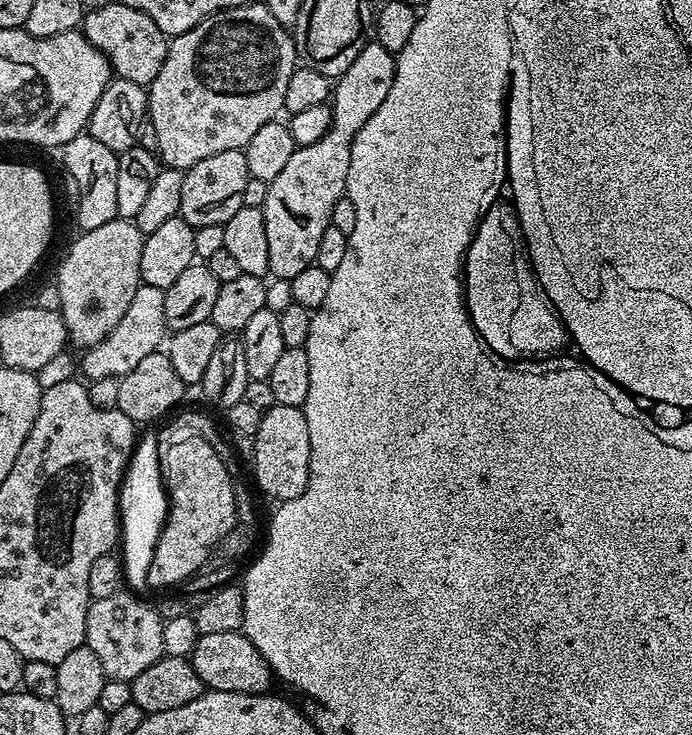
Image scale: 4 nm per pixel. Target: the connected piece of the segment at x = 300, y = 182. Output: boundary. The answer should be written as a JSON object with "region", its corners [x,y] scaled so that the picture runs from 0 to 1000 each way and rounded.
{"region":[[[471,181],[470,185],[460,193],[454,193],[452,197],[436,197],[429,200],[426,205],[419,210],[419,218],[413,222],[413,226],[403,233],[402,239],[387,248],[387,263],[384,264],[382,284],[382,295],[384,297],[384,335],[390,340],[390,362],[387,363],[389,371],[402,380],[410,381],[410,384],[419,384],[436,371],[436,367],[442,367],[444,363],[455,361],[460,351],[457,347],[462,343],[462,336],[468,332],[468,320],[474,316],[474,303],[480,299],[480,293],[486,288],[486,282],[499,271],[497,254],[500,253],[500,237],[506,237],[506,204],[497,204],[500,201],[500,193],[497,196],[486,196],[486,204],[483,204],[483,182]]]}

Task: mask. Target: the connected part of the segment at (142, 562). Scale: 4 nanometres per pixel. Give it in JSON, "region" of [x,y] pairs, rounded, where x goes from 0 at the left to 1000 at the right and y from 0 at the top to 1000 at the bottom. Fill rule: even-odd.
{"region":[[[214,588],[197,600],[191,627],[173,660],[173,694],[171,706],[176,714],[178,788],[191,803],[214,800],[217,765],[223,759],[225,739],[237,720],[237,703],[243,699],[243,678],[237,668],[237,649],[231,646],[233,600]]]}

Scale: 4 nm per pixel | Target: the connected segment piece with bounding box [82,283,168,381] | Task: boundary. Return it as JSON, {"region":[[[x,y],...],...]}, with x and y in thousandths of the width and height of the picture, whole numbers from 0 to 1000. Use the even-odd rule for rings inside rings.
{"region":[[[207,385],[182,427],[169,444],[158,448],[153,461],[133,472],[118,487],[118,503],[129,518],[153,514],[175,514],[197,501],[210,484],[230,478],[241,456],[238,444],[238,393]]]}

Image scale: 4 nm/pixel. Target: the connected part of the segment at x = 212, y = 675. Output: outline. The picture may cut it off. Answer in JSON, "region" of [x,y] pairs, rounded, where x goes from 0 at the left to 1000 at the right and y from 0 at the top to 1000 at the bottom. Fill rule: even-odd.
{"region":[[[351,859],[288,864],[275,891],[286,922],[292,922],[296,937],[308,941],[342,941],[374,947],[395,940],[396,921],[384,895],[373,890],[367,873]]]}

